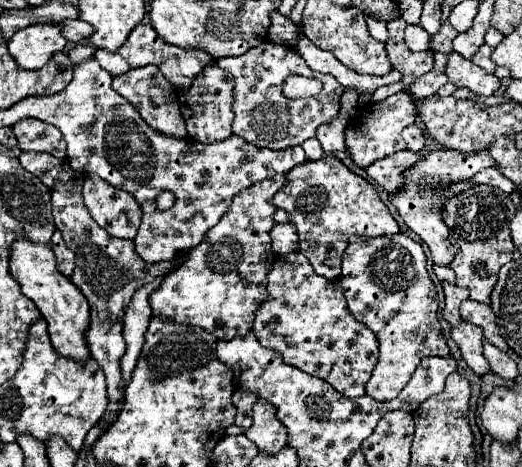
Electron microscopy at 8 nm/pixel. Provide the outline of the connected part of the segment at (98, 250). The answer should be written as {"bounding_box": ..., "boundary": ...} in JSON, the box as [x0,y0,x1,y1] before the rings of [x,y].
{"bounding_box":[20,152,176,424],"boundary":[[[22,152],[20,164],[24,170],[38,176],[48,190],[52,190],[52,210],[56,228],[62,232],[62,238],[66,246],[76,254],[76,268],[70,276],[70,280],[76,284],[76,288],[86,296],[90,304],[90,326],[86,330],[86,344],[90,348],[92,358],[104,368],[106,382],[108,382],[108,408],[104,414],[104,422],[110,424],[116,414],[122,410],[124,404],[124,376],[120,372],[120,360],[126,352],[126,342],[122,338],[124,328],[124,314],[130,304],[132,294],[144,286],[146,282],[152,282],[154,278],[162,276],[166,270],[174,270],[176,260],[158,262],[156,266],[148,266],[136,258],[136,252],[132,250],[132,240],[118,240],[112,238],[104,228],[100,228],[92,216],[88,214],[84,202],[82,202],[82,180],[84,176],[70,168],[68,160],[54,158],[50,154],[32,154]]]}

